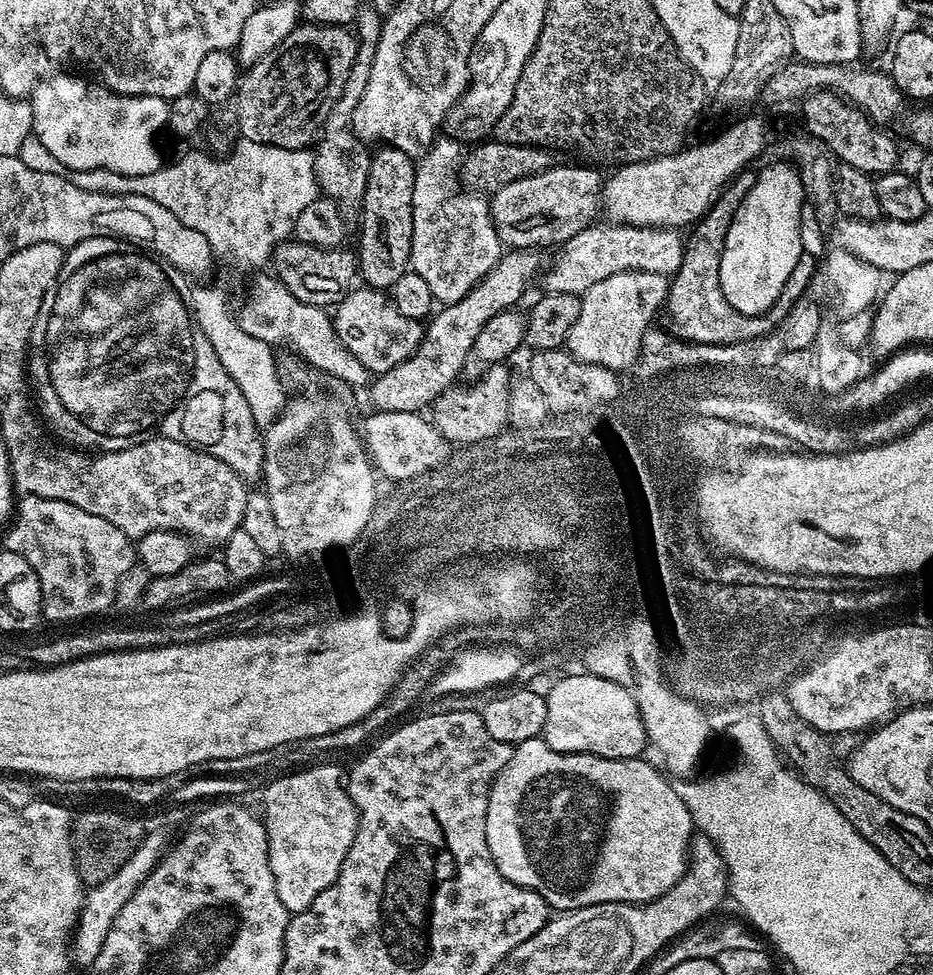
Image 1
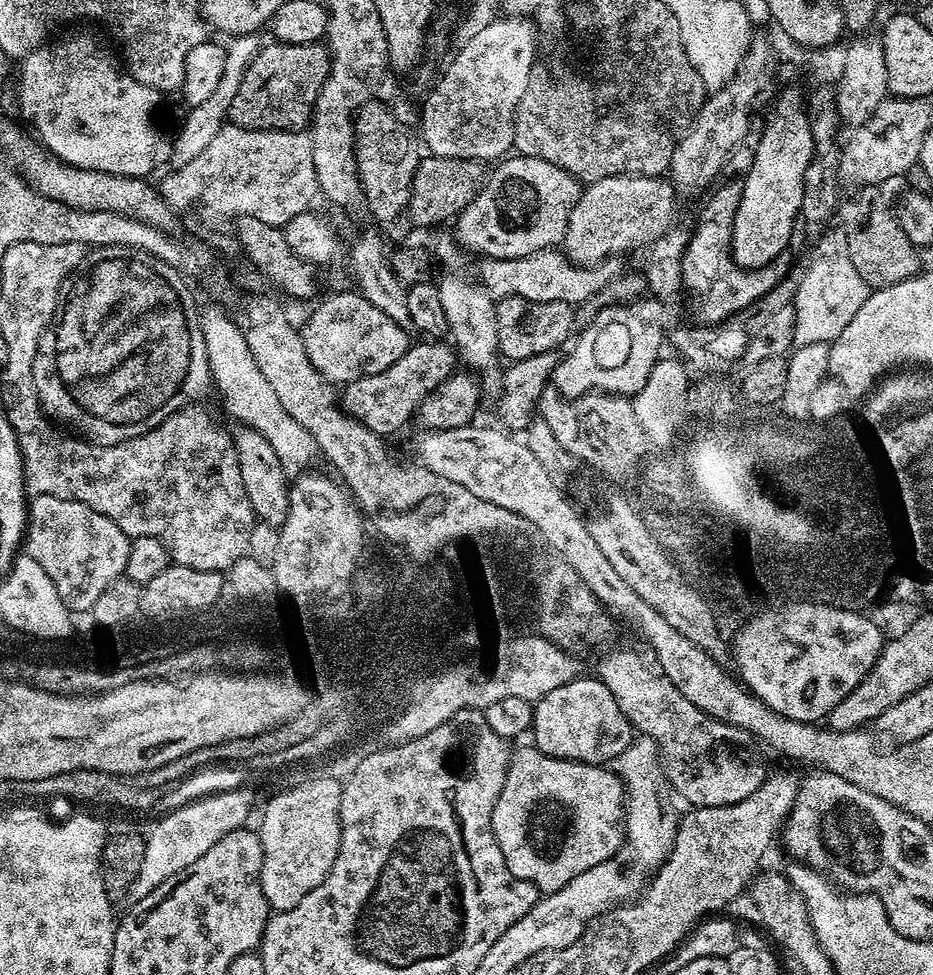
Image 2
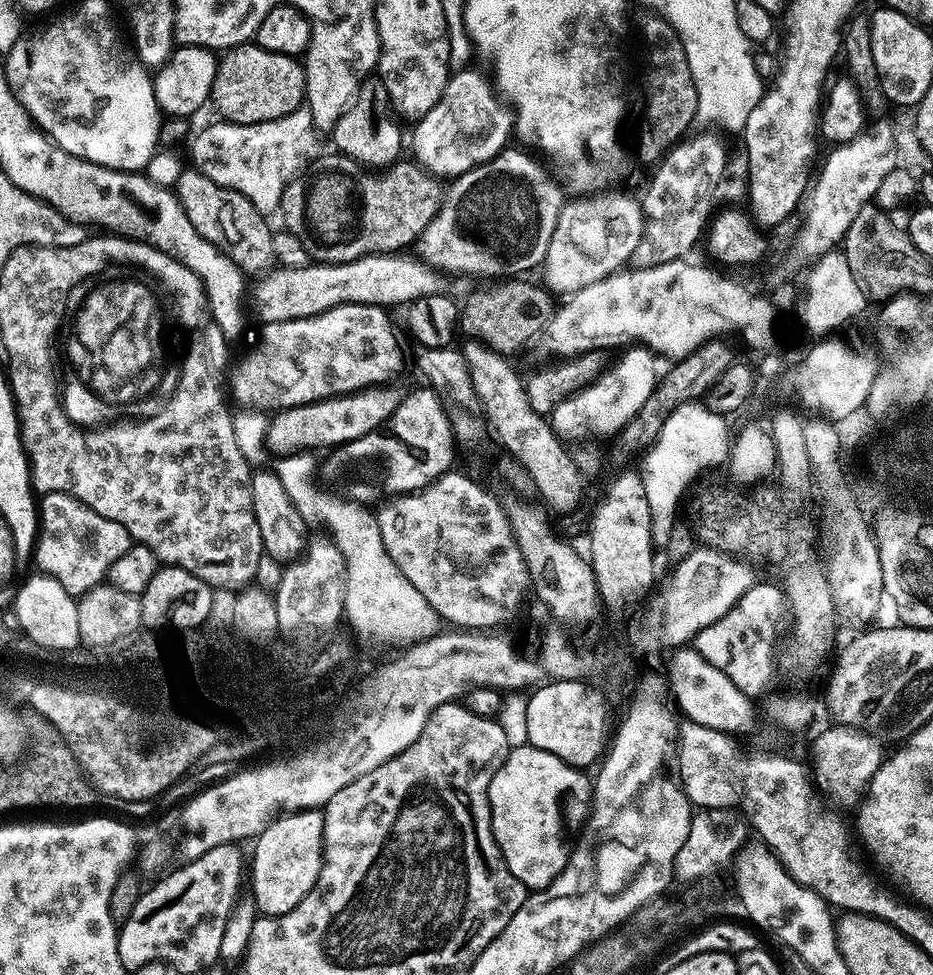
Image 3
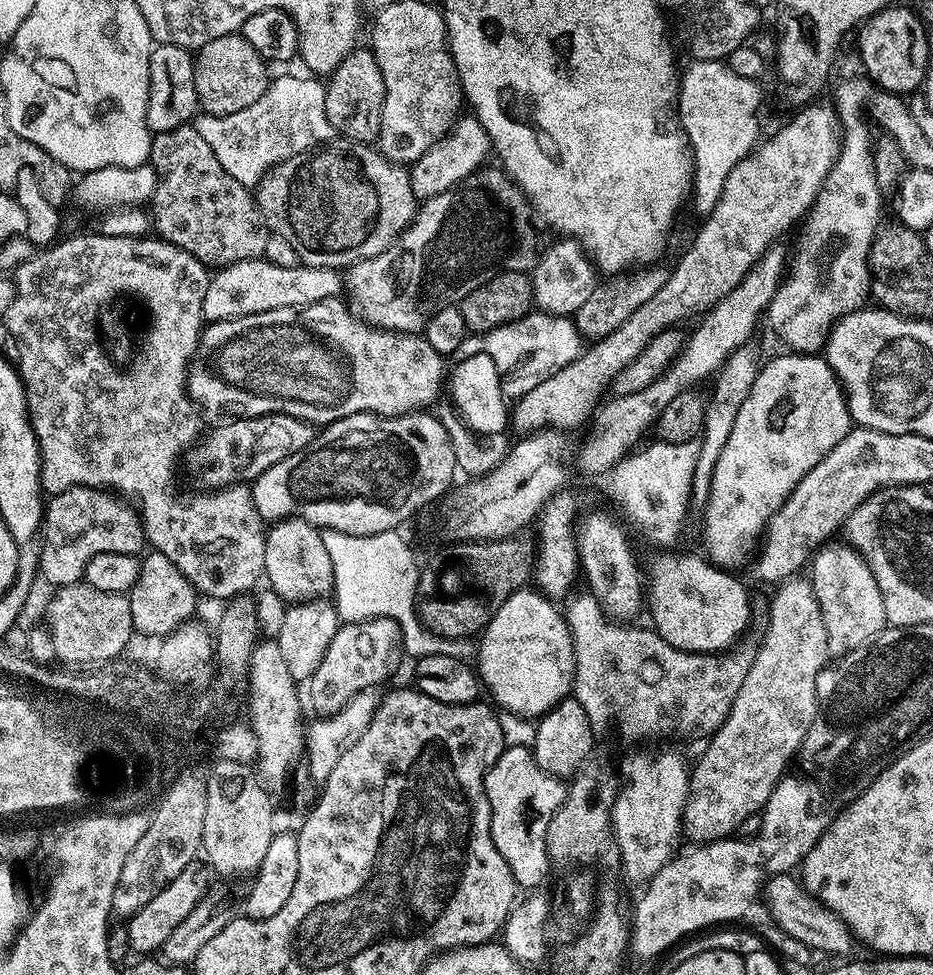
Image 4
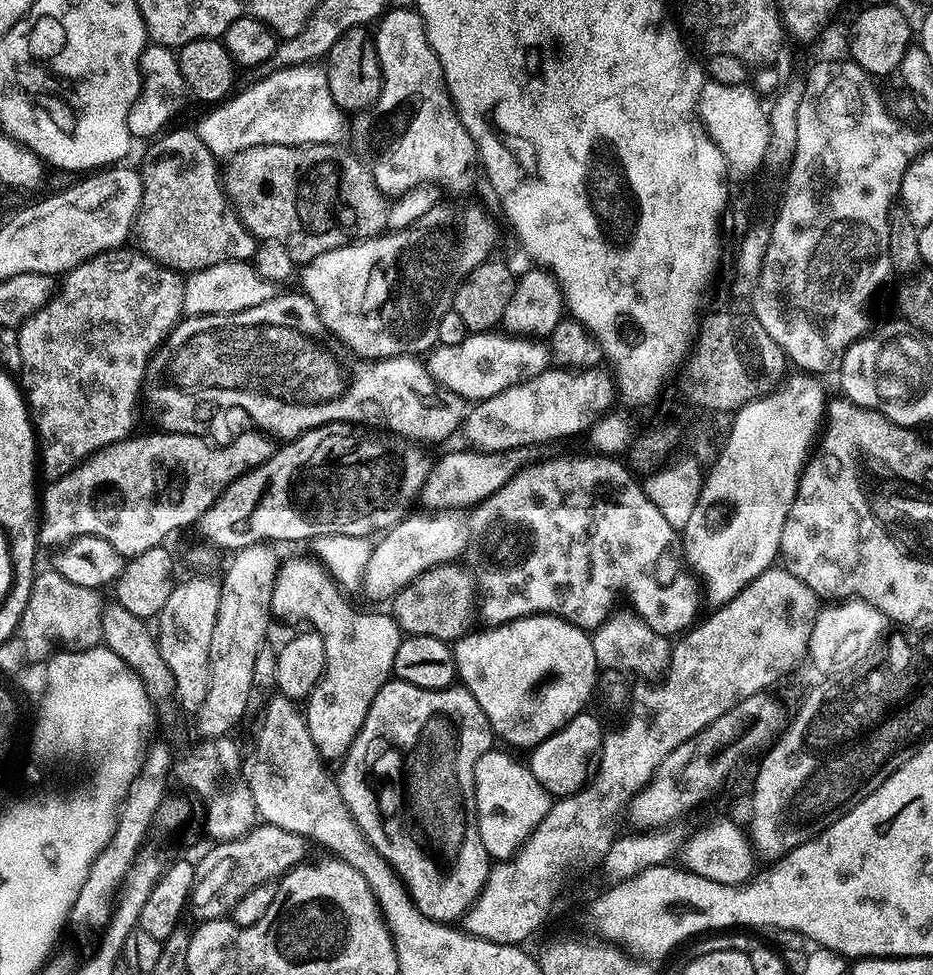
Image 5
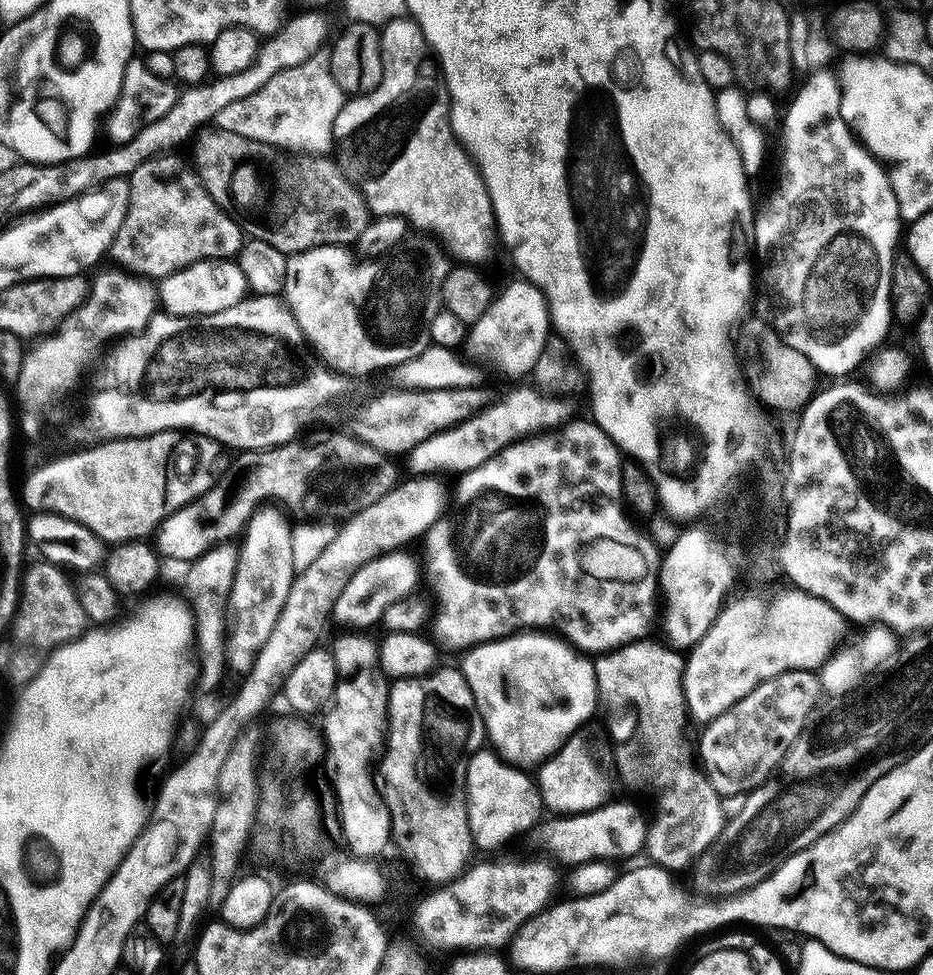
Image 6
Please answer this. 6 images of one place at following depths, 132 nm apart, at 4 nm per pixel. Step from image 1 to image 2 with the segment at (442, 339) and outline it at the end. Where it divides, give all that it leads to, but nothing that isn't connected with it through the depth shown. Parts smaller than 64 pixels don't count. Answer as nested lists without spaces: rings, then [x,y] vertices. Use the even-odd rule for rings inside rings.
[[[444,342],[413,343],[394,362],[394,366],[386,366],[382,374],[370,374],[358,378],[354,382],[343,385],[342,407],[348,415],[353,416],[362,426],[366,426],[374,434],[391,438],[399,428],[408,424],[408,419],[415,417],[420,411],[422,402],[448,376],[452,375],[458,364],[458,357],[451,347]]]

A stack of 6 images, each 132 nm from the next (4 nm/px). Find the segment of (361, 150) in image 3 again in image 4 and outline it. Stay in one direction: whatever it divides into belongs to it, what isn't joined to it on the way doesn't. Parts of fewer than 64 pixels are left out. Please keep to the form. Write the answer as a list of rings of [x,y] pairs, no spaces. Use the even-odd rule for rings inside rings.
[[[357,46],[327,77],[324,89],[326,118],[333,133],[356,144],[372,144],[380,134],[380,115],[384,105],[384,79],[376,56],[364,46]]]

